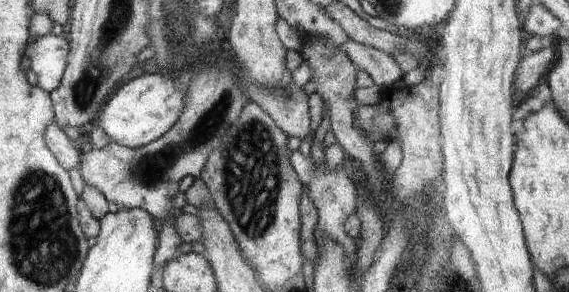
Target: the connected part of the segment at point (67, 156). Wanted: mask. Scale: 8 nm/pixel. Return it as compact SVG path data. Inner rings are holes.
M57 124L48 125L44 133L44 141L50 152L57 158L58 164L66 172L79 168L81 153L78 144L69 139Z

